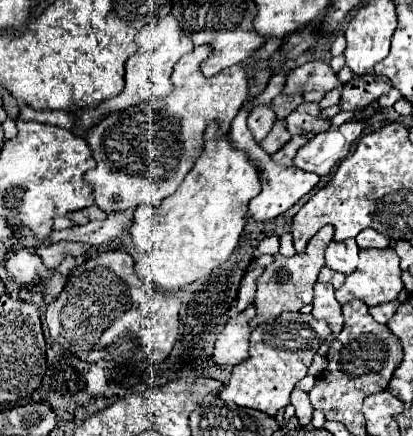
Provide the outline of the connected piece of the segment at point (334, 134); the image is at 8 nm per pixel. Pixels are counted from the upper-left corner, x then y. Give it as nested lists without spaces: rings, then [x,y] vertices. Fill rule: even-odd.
[[[351,121],[315,135],[307,145],[297,151],[295,165],[321,177],[329,175],[333,167],[347,157],[351,143],[363,133],[363,129],[365,121]]]

